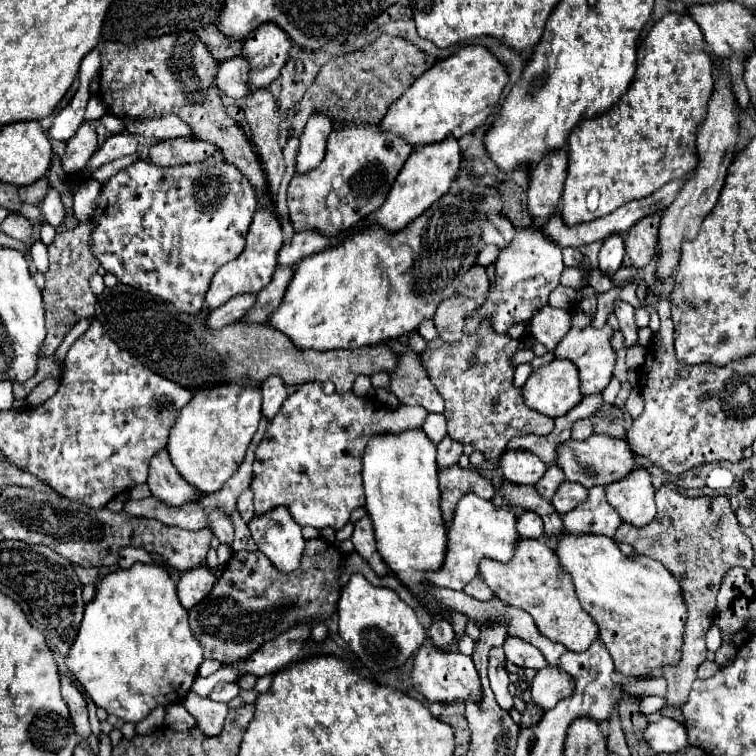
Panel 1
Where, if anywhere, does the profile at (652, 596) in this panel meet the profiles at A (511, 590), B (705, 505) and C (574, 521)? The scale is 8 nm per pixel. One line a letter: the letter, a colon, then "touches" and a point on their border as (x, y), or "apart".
A: touches (575, 593)
B: touches (682, 600)
C: touches (589, 533)

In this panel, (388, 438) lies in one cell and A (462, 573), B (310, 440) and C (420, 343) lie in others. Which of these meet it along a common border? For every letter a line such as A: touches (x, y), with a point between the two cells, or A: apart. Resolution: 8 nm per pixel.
A: touches (443, 556)
B: touches (364, 451)
C: apart

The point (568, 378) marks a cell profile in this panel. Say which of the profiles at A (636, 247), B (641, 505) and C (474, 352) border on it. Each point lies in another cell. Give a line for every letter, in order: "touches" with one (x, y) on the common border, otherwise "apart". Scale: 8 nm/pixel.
A: apart
B: apart
C: touches (534, 409)

